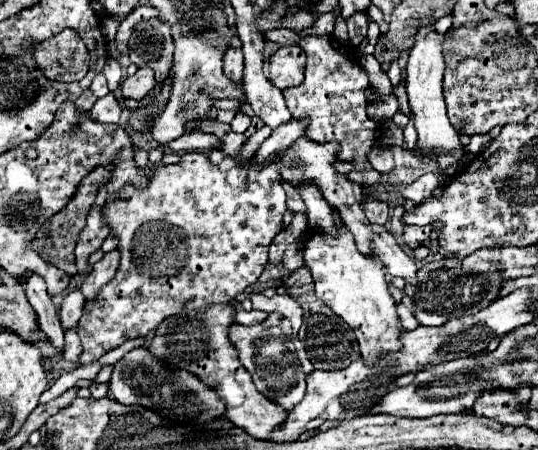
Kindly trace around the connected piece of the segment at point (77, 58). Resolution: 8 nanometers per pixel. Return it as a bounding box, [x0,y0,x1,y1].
[31,28,89,82]

